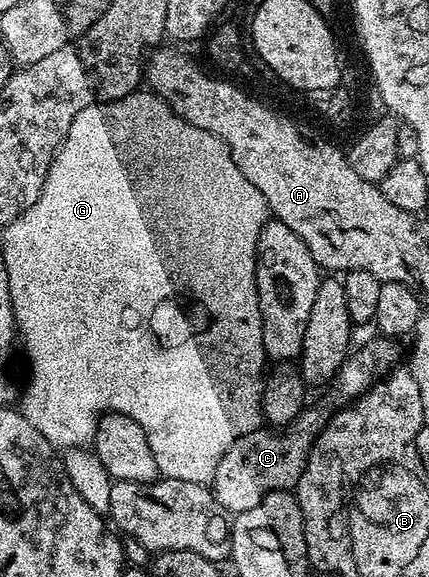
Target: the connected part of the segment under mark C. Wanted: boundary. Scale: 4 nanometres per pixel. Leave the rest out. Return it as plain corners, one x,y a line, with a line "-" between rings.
306,407
290,425
280,431
273,427
258,427
247,435
235,439
231,447
219,459
211,488
215,499
231,515
251,511
268,493
292,490
299,483
305,465
309,461
309,452
313,450
318,435
325,427
327,413
321,409

